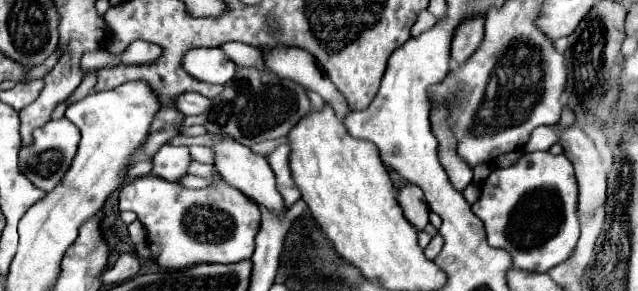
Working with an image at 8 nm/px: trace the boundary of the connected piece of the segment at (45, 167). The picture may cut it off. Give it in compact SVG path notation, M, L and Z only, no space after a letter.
M66 117L56 119L56 121L48 121L44 127L34 131L34 141L28 147L20 149L20 171L40 189L44 191L52 191L62 177L66 175L66 171L70 169L70 163L76 155L76 147L80 141L80 131L74 123L70 123Z

